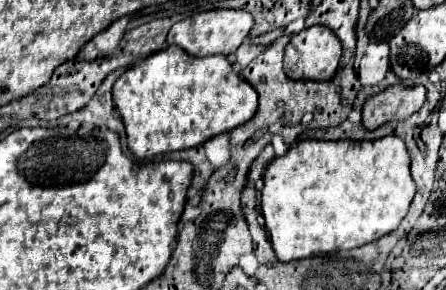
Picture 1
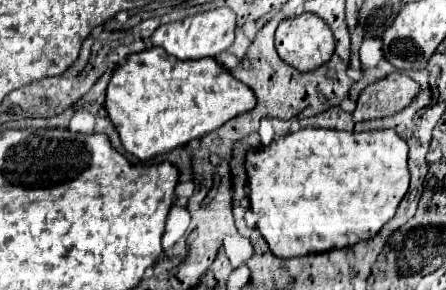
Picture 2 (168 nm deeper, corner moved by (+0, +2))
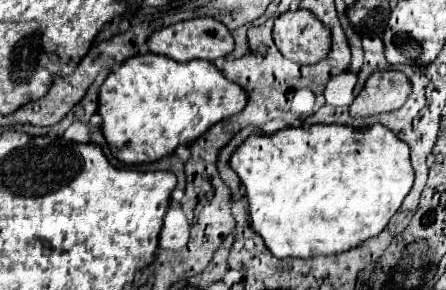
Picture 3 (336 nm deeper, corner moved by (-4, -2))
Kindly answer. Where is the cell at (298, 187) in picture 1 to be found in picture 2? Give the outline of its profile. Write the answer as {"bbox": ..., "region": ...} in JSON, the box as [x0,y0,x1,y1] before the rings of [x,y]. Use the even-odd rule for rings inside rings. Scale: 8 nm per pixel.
{"bbox":[246,128,410,258],"region":[[[302,128],[298,132],[290,132],[284,138],[274,140],[270,146],[248,152],[246,156],[250,202],[252,210],[260,216],[258,230],[278,258],[320,254],[374,238],[378,230],[394,218],[398,204],[408,190],[410,174],[406,160],[408,144],[394,130],[338,132]]]}

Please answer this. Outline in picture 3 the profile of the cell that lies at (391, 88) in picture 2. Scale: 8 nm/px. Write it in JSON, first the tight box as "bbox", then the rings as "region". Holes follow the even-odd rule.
{"bbox":[350,70,412,118],"region":[[[396,70],[374,72],[366,80],[362,92],[352,102],[350,114],[352,118],[362,118],[362,116],[374,116],[398,110],[408,100],[410,90],[412,86],[404,72]]]}

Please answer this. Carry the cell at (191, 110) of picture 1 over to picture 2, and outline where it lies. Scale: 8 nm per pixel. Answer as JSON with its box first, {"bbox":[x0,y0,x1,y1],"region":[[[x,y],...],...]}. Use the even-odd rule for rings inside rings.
{"bbox":[106,46,256,160],"region":[[[156,46],[128,56],[128,60],[114,70],[106,90],[106,112],[126,152],[140,160],[186,146],[190,140],[210,134],[228,120],[250,112],[254,106],[256,96],[250,86],[236,80],[214,58],[180,62]]]}

